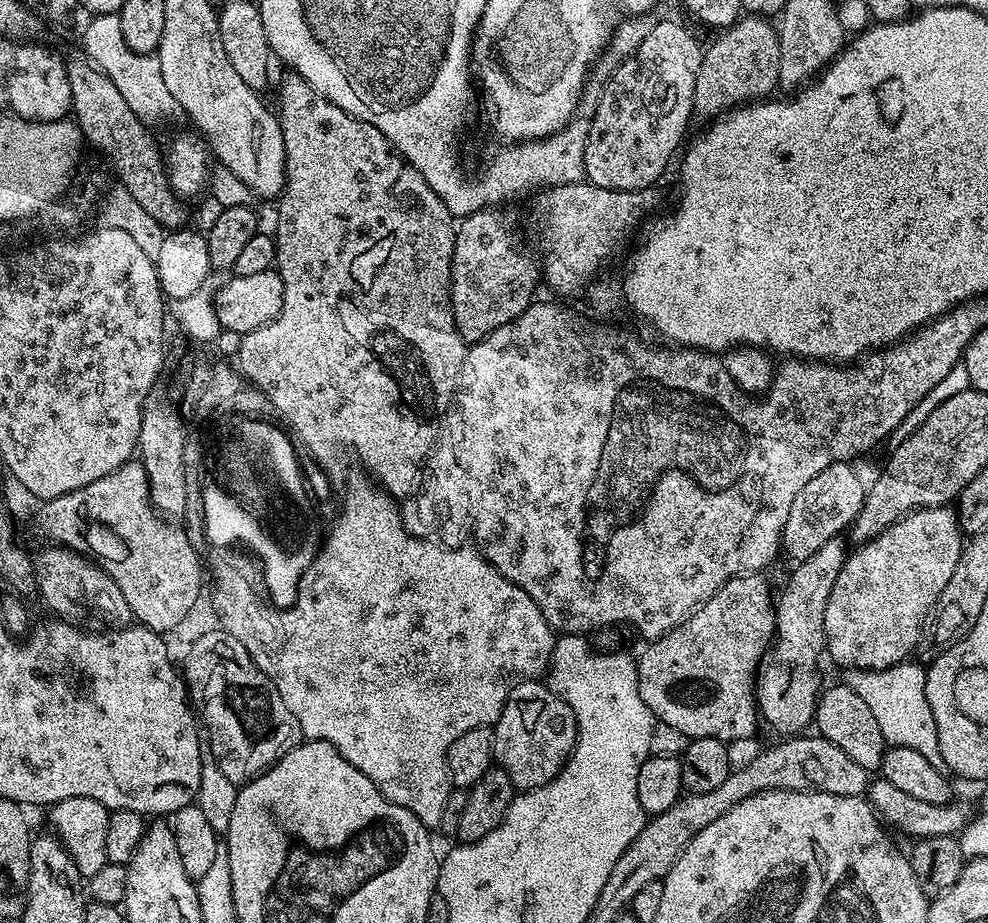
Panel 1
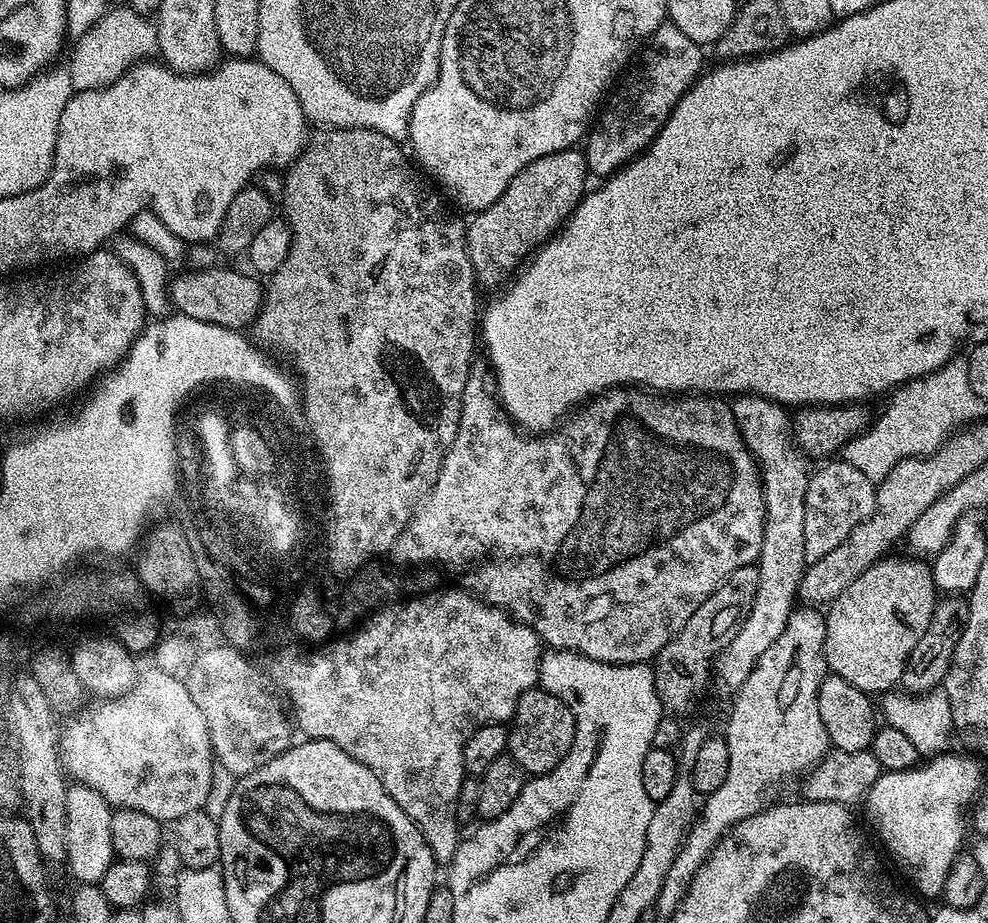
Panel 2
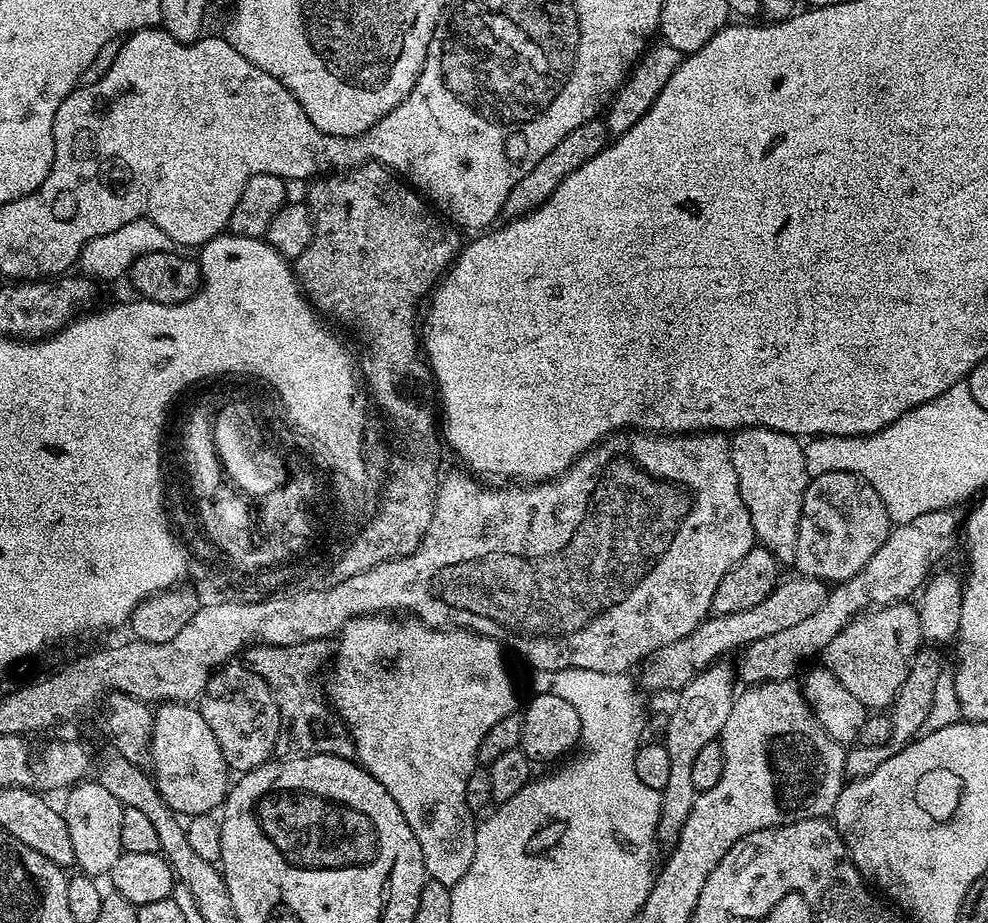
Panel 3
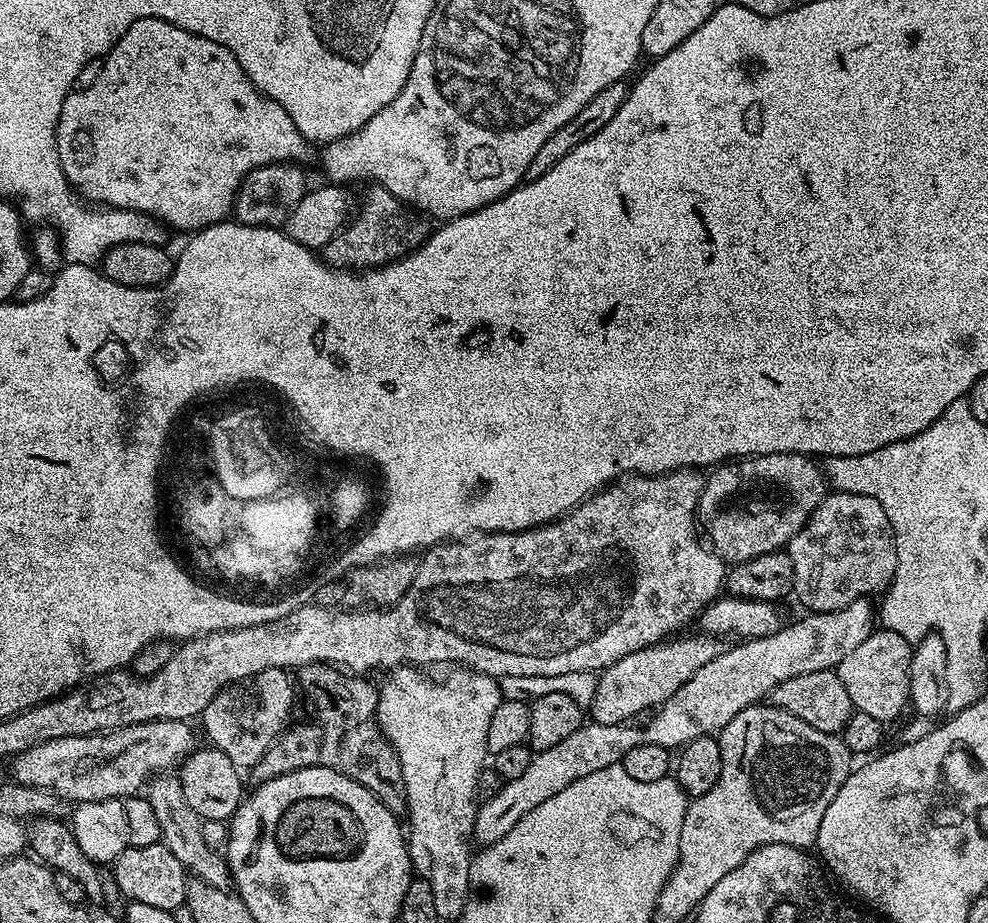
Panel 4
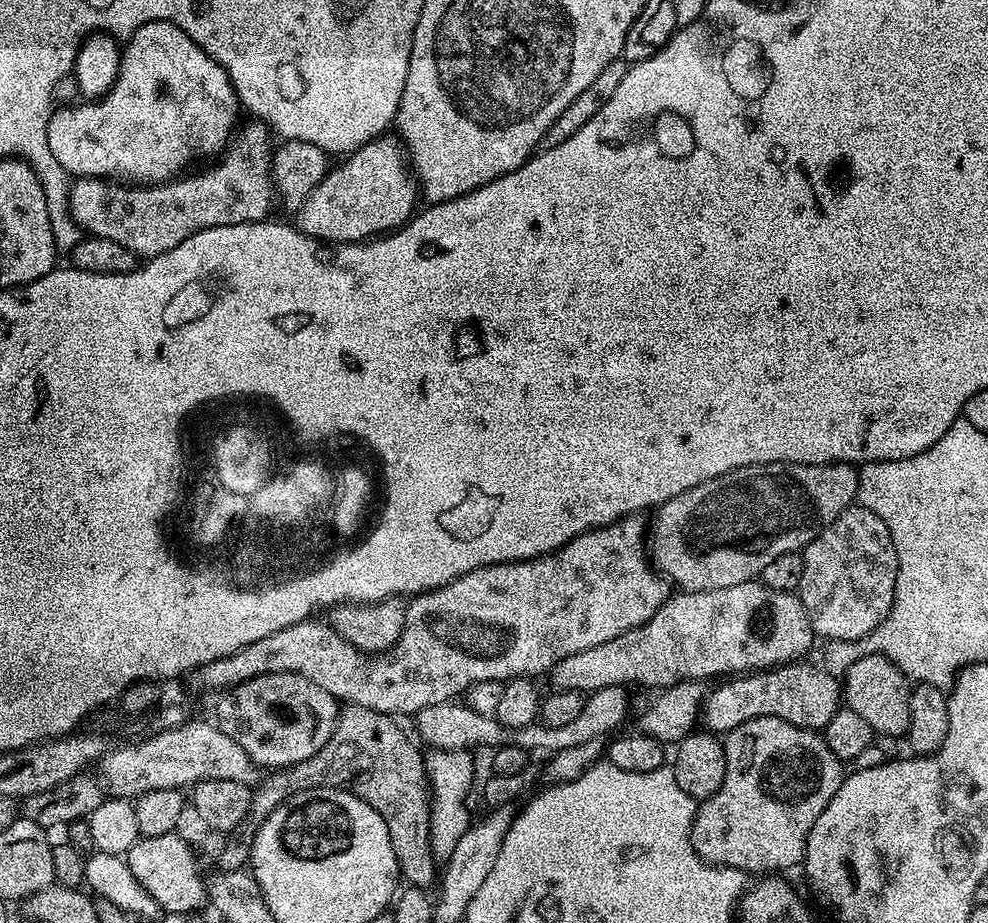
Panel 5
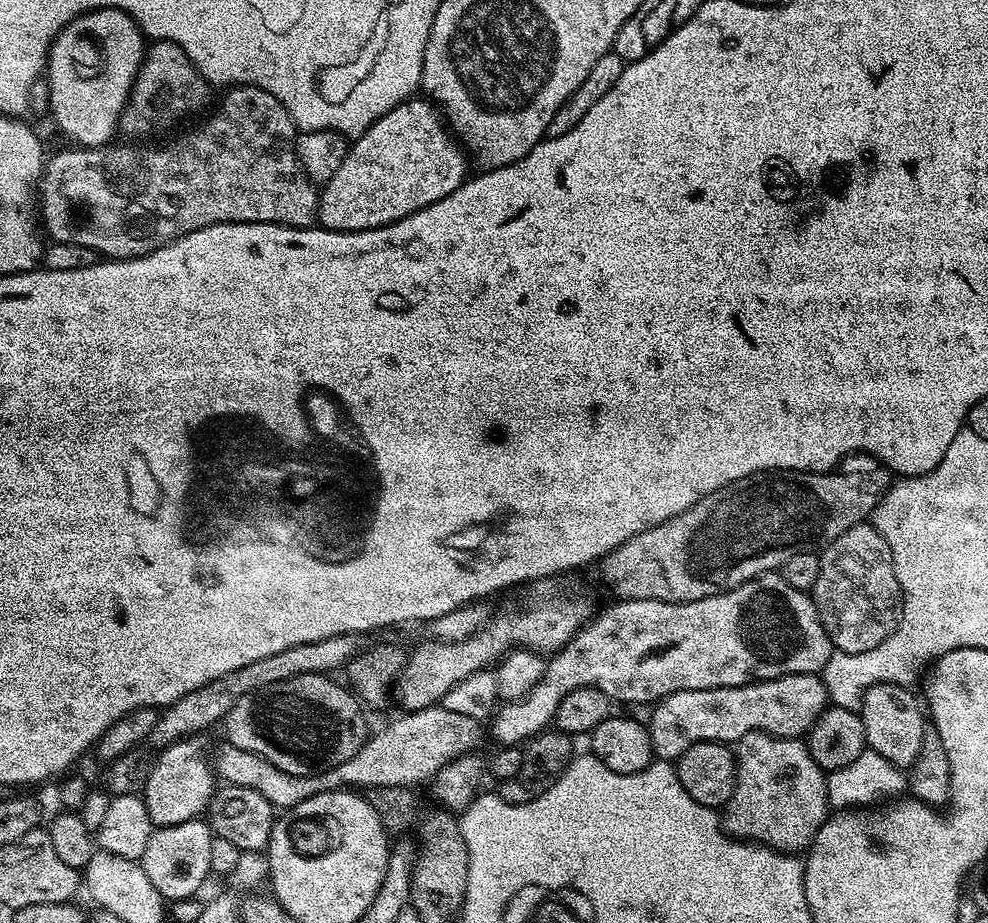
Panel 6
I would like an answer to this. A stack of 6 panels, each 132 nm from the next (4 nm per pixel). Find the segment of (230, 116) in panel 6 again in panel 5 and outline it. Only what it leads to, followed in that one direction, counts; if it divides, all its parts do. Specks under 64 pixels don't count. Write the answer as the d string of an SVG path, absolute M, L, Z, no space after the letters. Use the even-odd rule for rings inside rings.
M252 118L249 121L249 124L239 125L226 151L215 162L209 163L212 165L205 172L196 172L193 176L184 174L164 184L143 186L133 186L128 182L117 182L107 178L80 178L69 187L68 212L77 226L88 236L110 238L110 242L118 242L118 246L126 246L126 250L137 258L166 254L166 250L174 250L178 242L186 242L186 238L202 230L267 221L272 200L274 204L272 186L274 136L268 125L261 123L260 120Z

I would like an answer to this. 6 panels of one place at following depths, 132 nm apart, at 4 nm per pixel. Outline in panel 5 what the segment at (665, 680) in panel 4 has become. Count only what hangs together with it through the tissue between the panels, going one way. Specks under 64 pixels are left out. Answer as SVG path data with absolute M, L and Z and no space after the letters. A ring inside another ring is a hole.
M603 687L602 690L589 693L578 718L574 718L568 725L558 727L547 727L544 723L537 722L512 729L502 726L494 716L482 715L466 704L451 701L422 709L415 715L414 721L416 720L418 732L423 738L421 741L425 745L430 744L428 746L437 751L474 750L476 746L496 748L514 744L529 752L546 750L545 753L551 754L607 737L610 734L608 732L616 729L629 715L630 696L626 693L625 687Z

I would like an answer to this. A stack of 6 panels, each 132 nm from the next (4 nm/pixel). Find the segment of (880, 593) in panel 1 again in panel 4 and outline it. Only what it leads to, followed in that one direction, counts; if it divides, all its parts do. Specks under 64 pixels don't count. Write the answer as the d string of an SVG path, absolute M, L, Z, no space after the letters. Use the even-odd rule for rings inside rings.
M873 630L842 662L837 664L835 672L842 678L842 686L846 686L846 694L850 694L853 709L862 714L870 714L874 718L891 722L903 714L909 707L908 667L912 657L913 645L902 634Z

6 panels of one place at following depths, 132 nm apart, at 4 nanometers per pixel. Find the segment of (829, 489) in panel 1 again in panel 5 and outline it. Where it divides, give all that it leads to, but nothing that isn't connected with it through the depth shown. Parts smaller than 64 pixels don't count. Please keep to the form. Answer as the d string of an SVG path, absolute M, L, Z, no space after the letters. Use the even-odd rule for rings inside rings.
M853 506L847 508L826 530L822 530L802 549L802 582L798 595L812 623L813 633L830 640L857 640L870 634L890 614L894 602L894 586L898 574L898 558L894 550L894 538L878 514Z

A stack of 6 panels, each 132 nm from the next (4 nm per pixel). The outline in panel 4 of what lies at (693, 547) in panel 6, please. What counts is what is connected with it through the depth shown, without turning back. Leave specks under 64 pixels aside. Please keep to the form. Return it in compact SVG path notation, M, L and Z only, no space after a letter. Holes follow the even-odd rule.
M783 452L782 454L766 454L765 456L749 456L747 458L737 459L735 462L725 462L719 466L713 467L707 473L704 489L700 491L700 506L698 509L698 524L708 535L707 543L711 545L717 556L729 565L735 566L746 562L750 558L756 558L762 554L770 554L771 552L779 552L794 538L794 534L798 534L798 530L802 530L802 526L810 518L810 514L817 508L820 501L826 495L826 481L821 465L817 463L813 457L802 452Z

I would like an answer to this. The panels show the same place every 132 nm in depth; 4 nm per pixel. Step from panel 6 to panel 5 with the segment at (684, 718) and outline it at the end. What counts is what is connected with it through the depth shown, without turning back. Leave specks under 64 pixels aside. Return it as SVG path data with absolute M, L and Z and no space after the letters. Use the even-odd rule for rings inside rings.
M793 662L725 679L702 704L702 724L713 734L732 732L755 716L782 718L799 728L822 730L842 706L842 684L819 663Z

